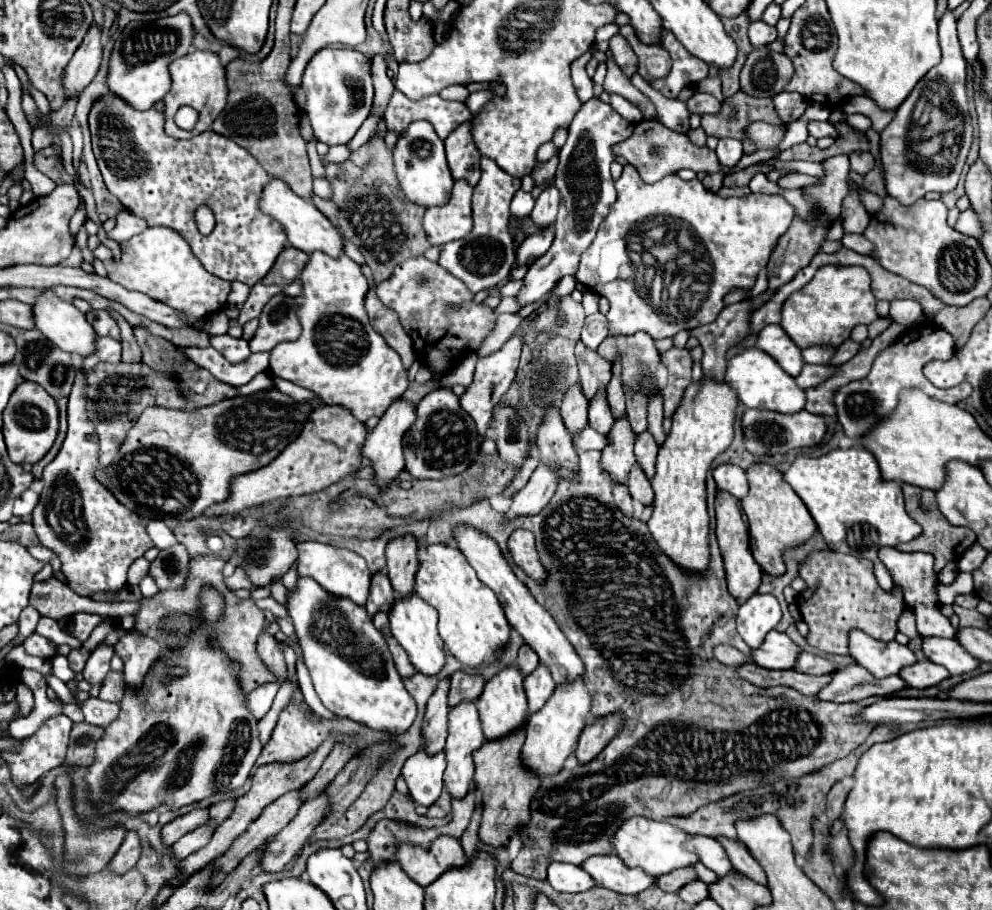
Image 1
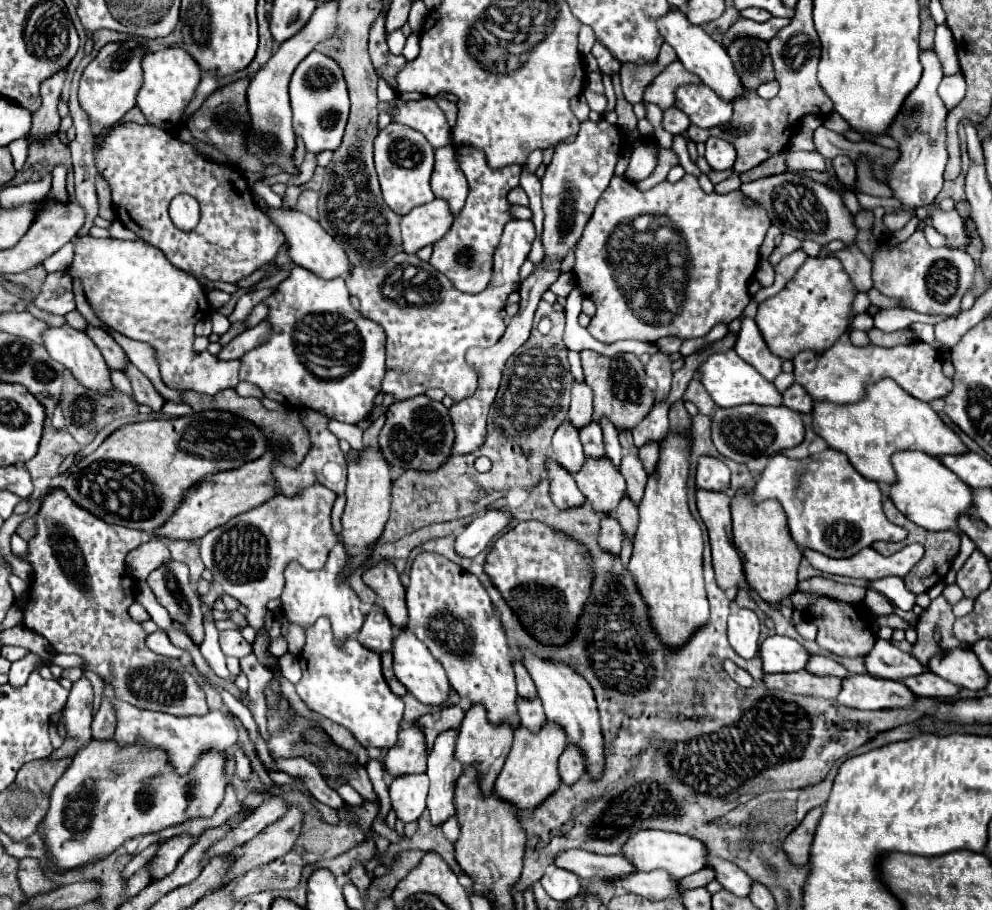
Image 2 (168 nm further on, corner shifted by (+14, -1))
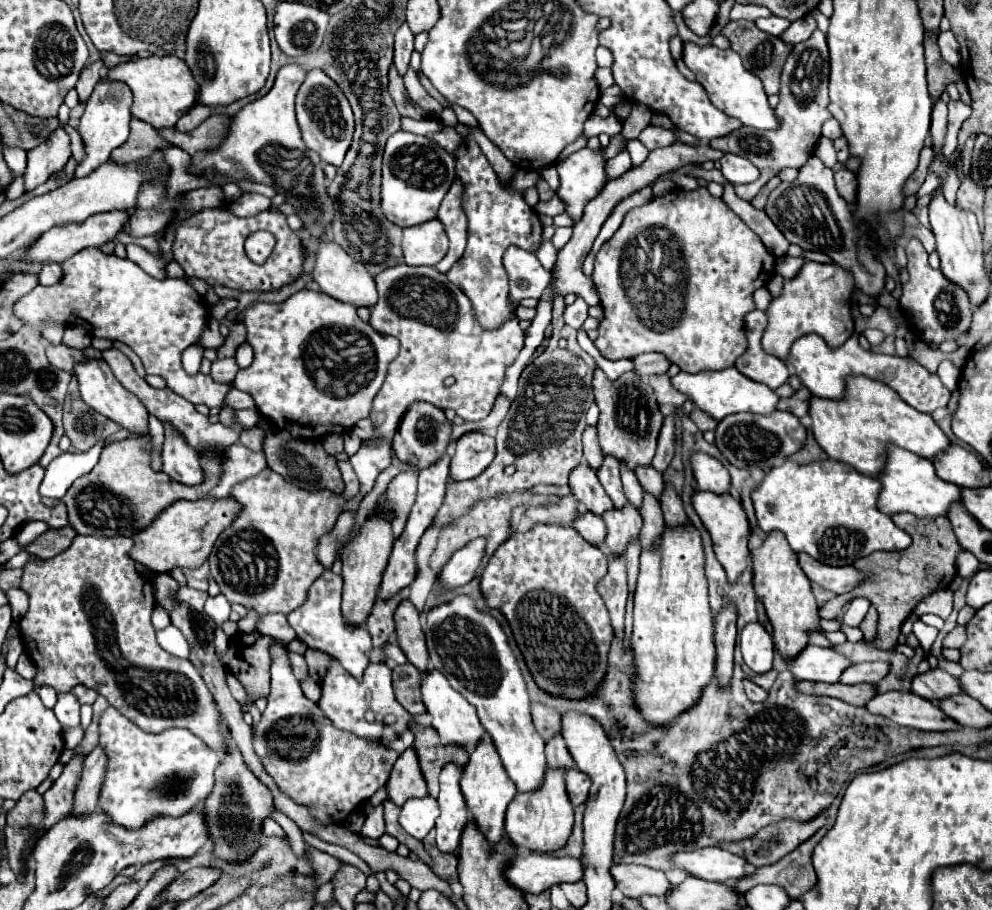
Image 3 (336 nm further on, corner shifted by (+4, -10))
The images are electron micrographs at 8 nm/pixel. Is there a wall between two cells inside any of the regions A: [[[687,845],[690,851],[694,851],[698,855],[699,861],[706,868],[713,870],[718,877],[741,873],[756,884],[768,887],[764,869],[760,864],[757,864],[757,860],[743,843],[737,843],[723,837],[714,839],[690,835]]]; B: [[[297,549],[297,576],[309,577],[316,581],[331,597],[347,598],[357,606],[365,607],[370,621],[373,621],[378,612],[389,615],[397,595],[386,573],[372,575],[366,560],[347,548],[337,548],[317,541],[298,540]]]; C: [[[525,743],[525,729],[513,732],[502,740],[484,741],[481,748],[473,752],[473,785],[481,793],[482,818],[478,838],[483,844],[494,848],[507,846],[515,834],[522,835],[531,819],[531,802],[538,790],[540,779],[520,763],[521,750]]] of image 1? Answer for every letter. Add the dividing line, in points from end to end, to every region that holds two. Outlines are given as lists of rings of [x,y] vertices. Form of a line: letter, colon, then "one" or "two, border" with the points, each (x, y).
A: two, border (717, 839), (728, 856), (737, 872)
B: two, border (372, 575), (370, 577), (365, 607)
C: one

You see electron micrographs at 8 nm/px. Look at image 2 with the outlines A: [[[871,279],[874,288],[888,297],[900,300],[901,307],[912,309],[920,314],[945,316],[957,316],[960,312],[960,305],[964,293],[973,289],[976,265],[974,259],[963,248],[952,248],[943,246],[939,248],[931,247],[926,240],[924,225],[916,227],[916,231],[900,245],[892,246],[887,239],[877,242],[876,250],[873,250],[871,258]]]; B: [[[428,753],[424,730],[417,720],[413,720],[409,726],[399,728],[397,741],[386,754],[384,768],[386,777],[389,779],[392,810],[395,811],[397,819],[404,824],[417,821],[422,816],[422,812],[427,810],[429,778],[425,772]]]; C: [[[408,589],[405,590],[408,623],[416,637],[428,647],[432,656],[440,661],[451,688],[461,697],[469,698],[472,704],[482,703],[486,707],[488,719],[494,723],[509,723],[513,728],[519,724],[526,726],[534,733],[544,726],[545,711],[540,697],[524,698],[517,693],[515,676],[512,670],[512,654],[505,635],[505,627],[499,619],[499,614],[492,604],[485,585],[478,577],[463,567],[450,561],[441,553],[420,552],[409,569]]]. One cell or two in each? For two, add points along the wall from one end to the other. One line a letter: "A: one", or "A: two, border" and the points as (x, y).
A: one
B: two, border (424, 773), (398, 774), (389, 779)
C: two, border (518, 695), (515, 699), (515, 706), (520, 723)

